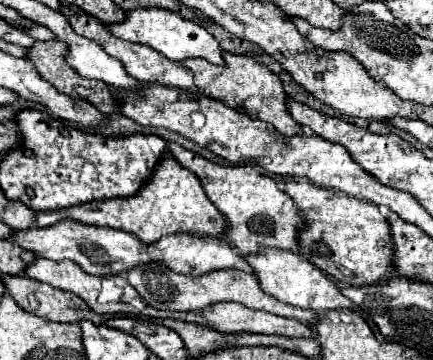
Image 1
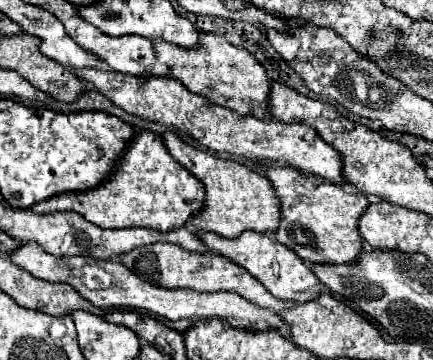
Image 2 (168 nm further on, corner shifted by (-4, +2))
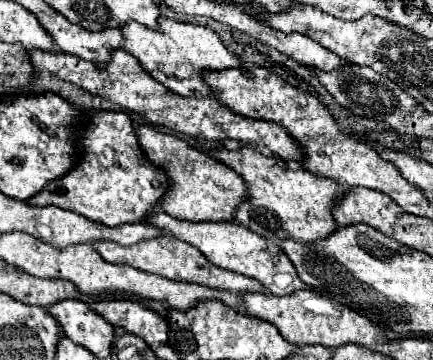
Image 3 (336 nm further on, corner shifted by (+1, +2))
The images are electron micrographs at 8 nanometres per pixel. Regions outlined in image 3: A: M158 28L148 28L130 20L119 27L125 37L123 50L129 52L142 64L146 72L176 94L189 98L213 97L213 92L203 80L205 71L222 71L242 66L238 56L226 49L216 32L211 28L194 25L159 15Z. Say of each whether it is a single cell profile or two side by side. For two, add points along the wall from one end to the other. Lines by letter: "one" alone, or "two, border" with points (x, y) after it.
A: one

